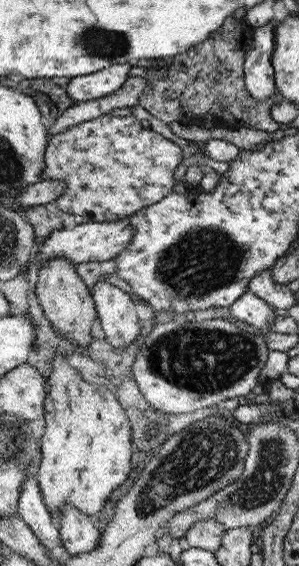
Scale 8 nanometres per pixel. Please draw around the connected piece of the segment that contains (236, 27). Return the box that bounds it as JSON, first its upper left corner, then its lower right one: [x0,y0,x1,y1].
[138,16,280,131]

